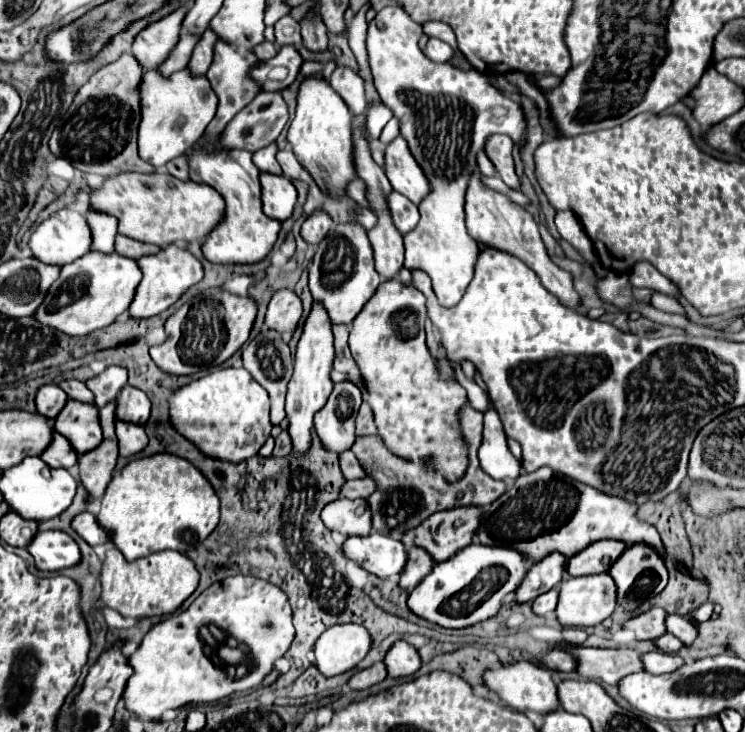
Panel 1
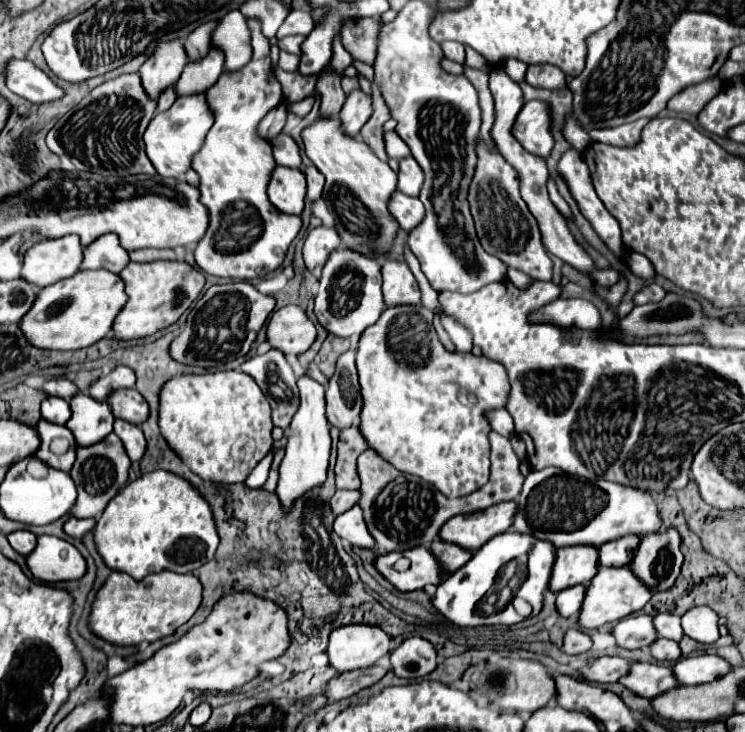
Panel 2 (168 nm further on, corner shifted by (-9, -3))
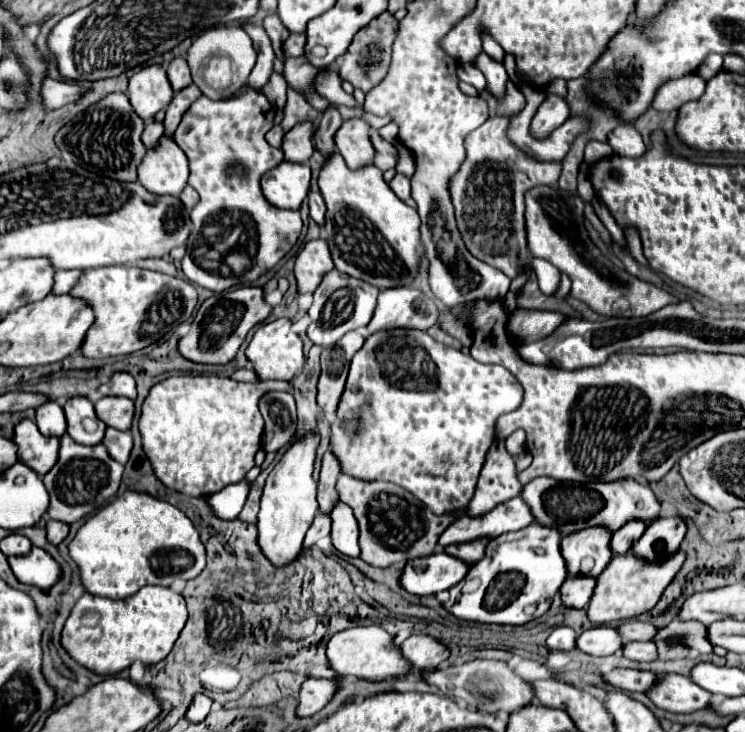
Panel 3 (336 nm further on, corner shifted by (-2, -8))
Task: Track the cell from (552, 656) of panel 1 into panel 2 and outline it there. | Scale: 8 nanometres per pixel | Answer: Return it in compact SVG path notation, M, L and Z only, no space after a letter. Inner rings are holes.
M599 657L591 665L581 669L581 675L587 681L595 683L615 683L621 675L629 671L629 661L621 657Z

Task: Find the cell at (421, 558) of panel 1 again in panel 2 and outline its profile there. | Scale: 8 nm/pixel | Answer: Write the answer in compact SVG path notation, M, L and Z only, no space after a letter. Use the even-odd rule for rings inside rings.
M435 539L431 543L431 553L437 557L441 571L445 575L451 575L459 567L463 567L463 563L467 563L471 557L471 551L461 551L461 547L453 547L451 543L441 543L441 539Z

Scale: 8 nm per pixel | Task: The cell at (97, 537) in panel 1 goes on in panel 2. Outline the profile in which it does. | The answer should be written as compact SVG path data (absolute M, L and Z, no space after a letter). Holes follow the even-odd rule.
M71 517L67 523L65 523L65 533L75 537L75 539L83 539L85 533L93 531L95 527L95 519L77 519L77 517Z

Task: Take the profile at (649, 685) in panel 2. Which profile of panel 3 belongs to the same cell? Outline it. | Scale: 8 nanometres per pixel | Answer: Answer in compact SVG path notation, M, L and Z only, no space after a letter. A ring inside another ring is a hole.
M666 674L666 680L662 680L662 684L654 688L654 692L648 692L648 698L662 710L686 714L706 708L710 704L712 694L700 688L688 676Z

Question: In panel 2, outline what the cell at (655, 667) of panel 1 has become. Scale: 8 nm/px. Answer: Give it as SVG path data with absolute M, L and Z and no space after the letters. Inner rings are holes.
M695 655L675 661L673 673L679 683L709 683L709 679L717 679L717 675L725 675L729 671L729 663L719 655Z

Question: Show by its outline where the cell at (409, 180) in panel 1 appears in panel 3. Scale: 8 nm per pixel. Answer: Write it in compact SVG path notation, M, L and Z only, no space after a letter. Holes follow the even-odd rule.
M396 174L394 180L390 182L390 188L400 200L408 200L410 198L410 178L406 178L404 174Z

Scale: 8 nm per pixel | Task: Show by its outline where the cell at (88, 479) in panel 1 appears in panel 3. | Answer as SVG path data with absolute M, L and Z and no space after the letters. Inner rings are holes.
M64 434L60 438L58 462L52 466L50 472L42 476L42 482L50 494L50 504L46 510L48 518L72 524L84 516L94 514L106 500L110 500L116 494L122 470L124 466L112 460L102 444L82 446L74 442L68 434Z

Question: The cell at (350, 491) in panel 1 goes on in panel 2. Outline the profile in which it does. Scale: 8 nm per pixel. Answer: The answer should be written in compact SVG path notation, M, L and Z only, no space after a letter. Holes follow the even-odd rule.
M341 489L341 491L337 491L337 493L333 495L333 499L331 499L331 507L333 507L335 515L339 515L339 513L351 509L355 503L359 503L359 499L361 499L361 491Z

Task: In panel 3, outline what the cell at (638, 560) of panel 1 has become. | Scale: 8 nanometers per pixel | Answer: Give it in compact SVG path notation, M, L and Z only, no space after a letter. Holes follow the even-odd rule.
M660 516L646 528L644 536L634 542L632 550L646 560L664 560L680 550L686 530L686 520L682 516Z

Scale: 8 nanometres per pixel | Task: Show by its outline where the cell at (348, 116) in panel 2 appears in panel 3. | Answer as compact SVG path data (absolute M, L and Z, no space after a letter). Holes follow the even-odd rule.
M362 118L346 120L334 136L336 148L350 170L360 170L374 160L374 146L370 140L370 126Z

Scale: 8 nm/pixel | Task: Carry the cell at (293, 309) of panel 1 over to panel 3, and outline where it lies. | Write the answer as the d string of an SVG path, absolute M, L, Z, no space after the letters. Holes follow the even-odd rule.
M278 318L270 324L262 324L248 348L246 348L246 358L254 364L254 374L258 380L284 380L290 382L298 372L304 368L304 352L302 352L302 340L298 334L292 332L292 322L288 318Z

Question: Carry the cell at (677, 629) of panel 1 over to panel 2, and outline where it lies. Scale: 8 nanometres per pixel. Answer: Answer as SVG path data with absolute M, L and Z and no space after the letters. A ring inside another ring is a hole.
M659 613L655 615L655 627L657 627L657 633L659 637L665 637L665 639L673 639L673 641L681 641L683 639L683 627L681 627L681 619L677 615L671 615L671 613Z

